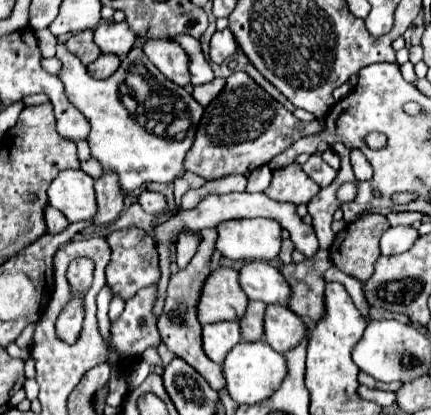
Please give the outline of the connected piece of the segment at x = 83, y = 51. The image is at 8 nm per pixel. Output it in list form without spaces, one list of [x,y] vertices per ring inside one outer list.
[[[83,30],[83,32],[77,32],[73,34],[69,40],[67,40],[67,48],[81,60],[87,64],[91,64],[93,60],[99,58],[101,50],[99,46],[93,42],[93,30]]]

